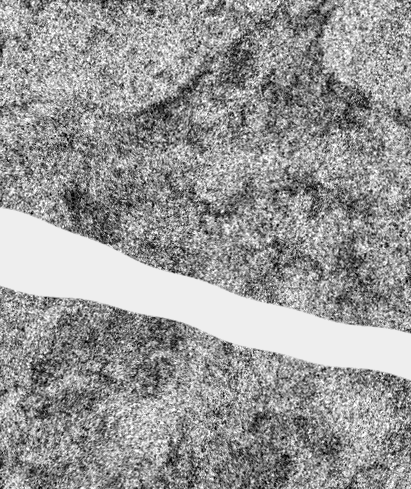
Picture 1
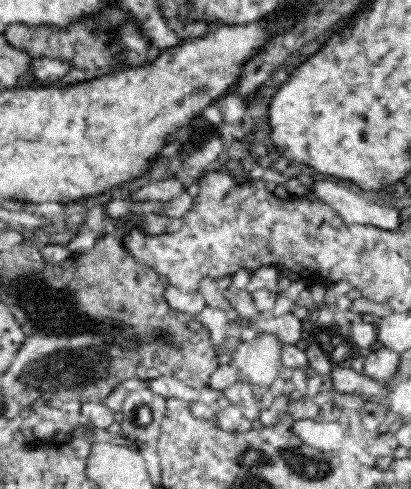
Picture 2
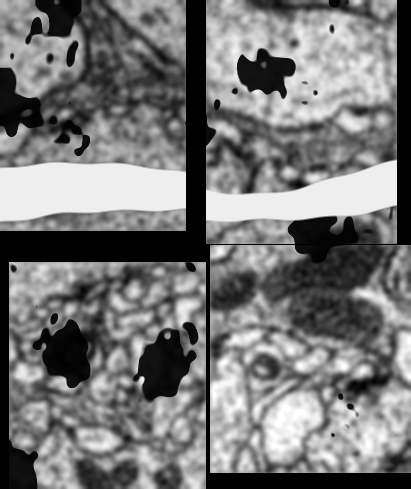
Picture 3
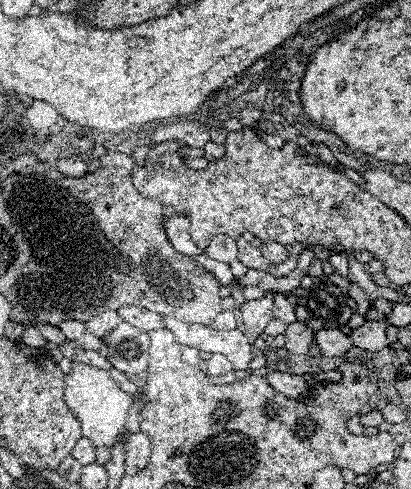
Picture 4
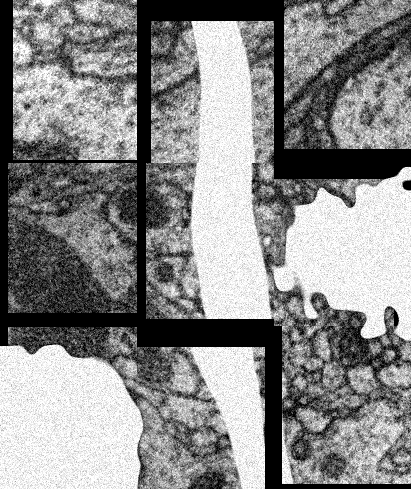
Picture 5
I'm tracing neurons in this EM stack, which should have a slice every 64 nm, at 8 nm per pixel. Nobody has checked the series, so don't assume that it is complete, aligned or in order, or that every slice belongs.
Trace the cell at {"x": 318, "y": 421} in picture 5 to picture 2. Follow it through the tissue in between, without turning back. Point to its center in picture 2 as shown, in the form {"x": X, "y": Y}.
{"x": 327, "y": 436}

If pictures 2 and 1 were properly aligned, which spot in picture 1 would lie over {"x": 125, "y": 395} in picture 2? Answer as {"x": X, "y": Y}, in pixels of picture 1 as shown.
{"x": 144, "y": 353}

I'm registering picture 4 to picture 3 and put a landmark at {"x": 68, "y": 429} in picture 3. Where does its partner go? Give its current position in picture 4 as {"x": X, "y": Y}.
{"x": 327, "y": 396}

